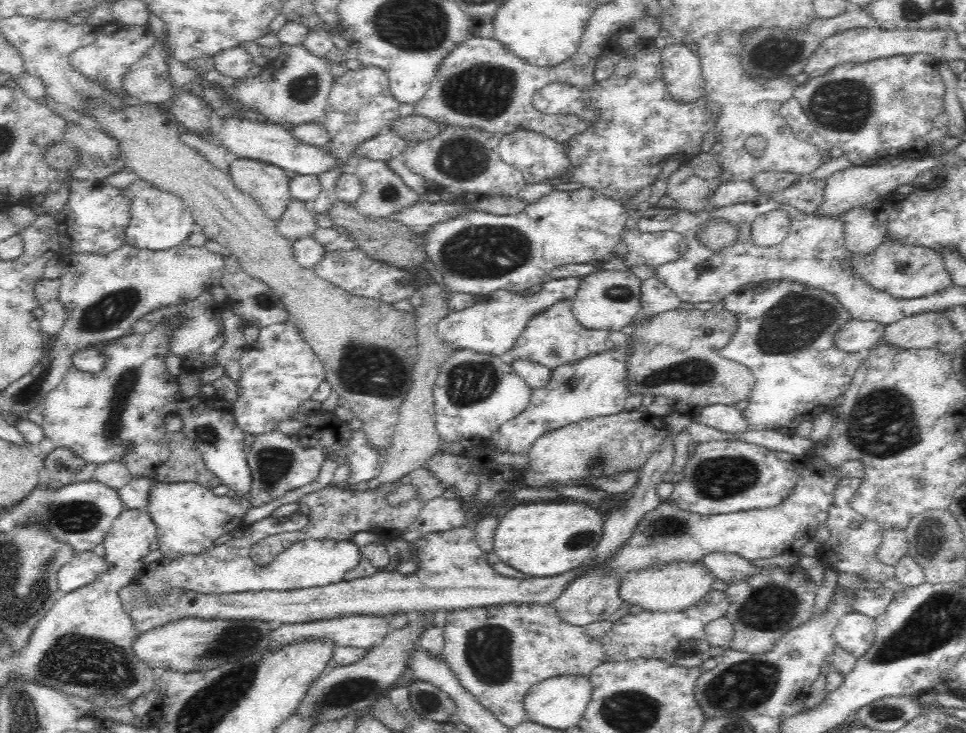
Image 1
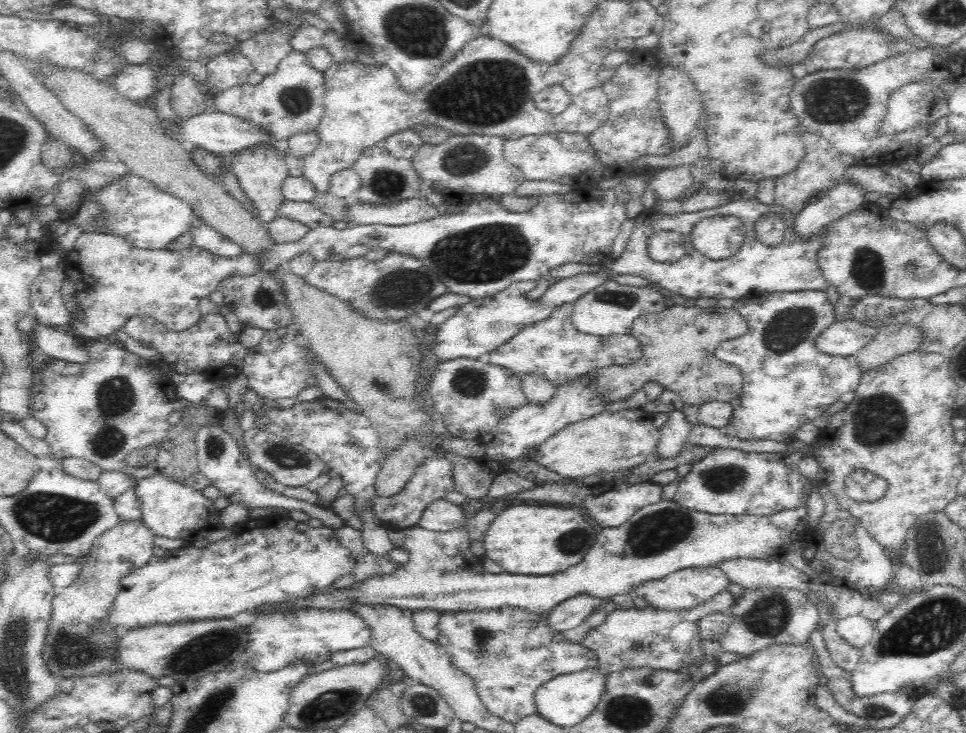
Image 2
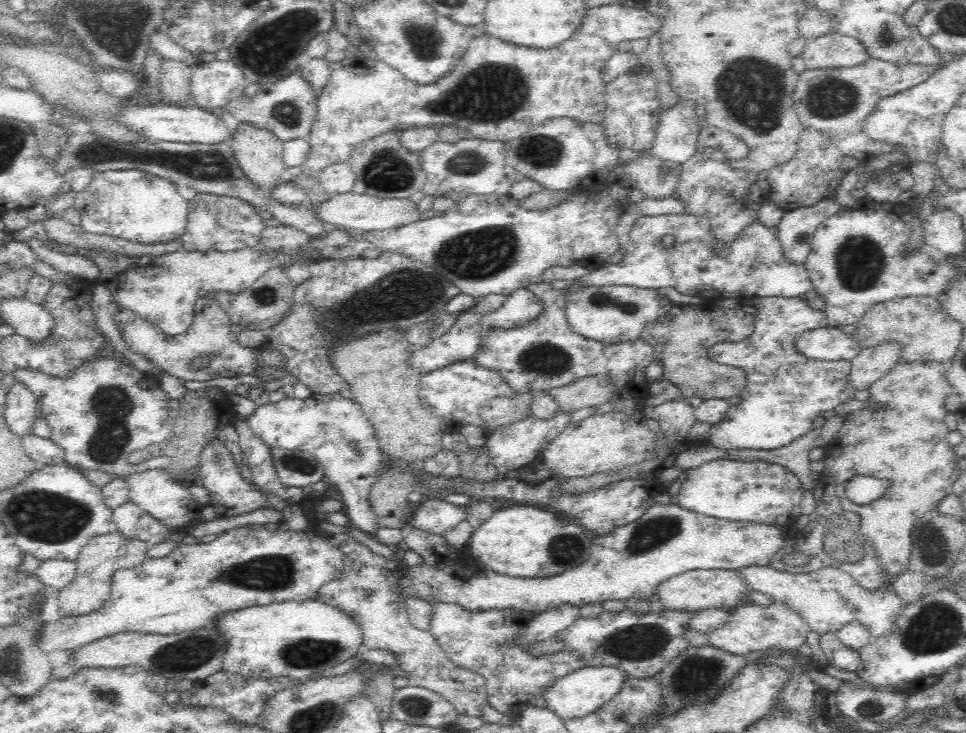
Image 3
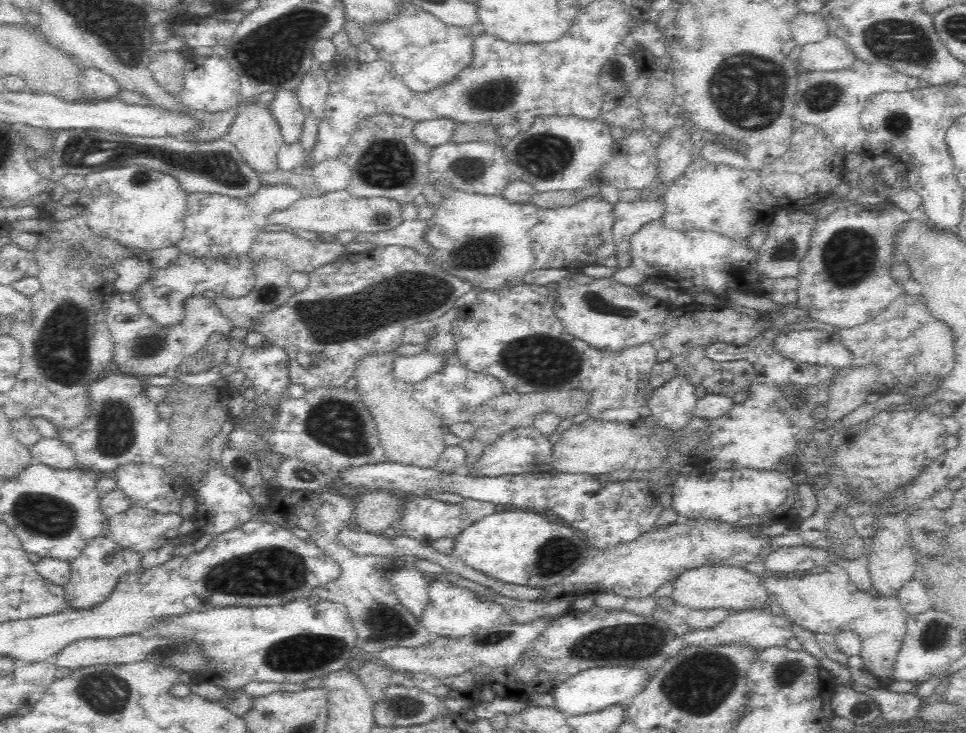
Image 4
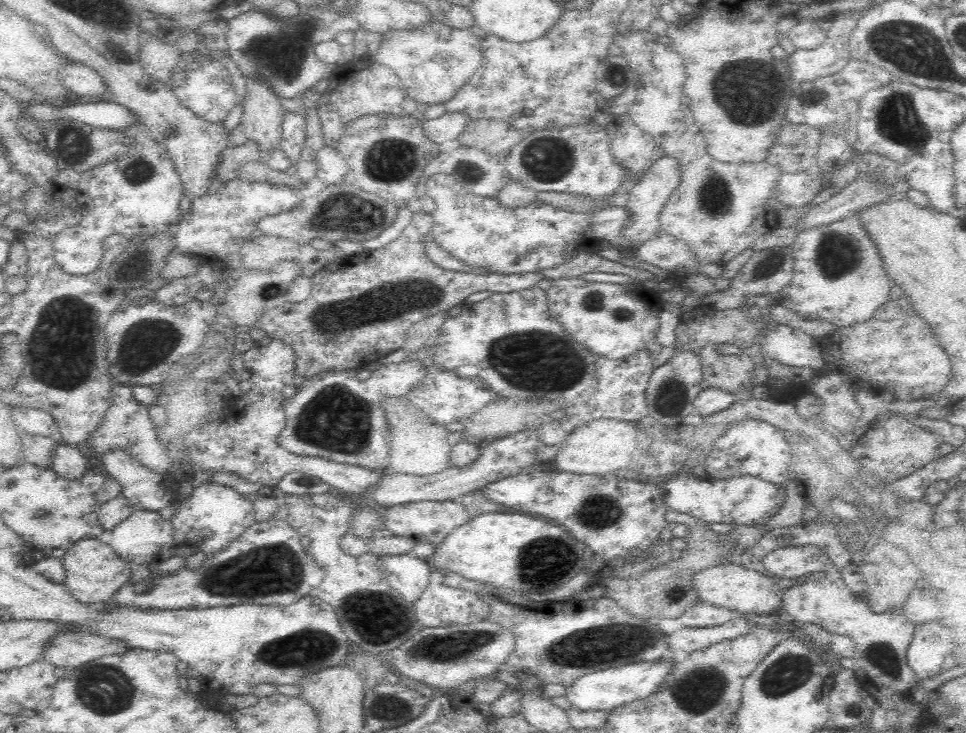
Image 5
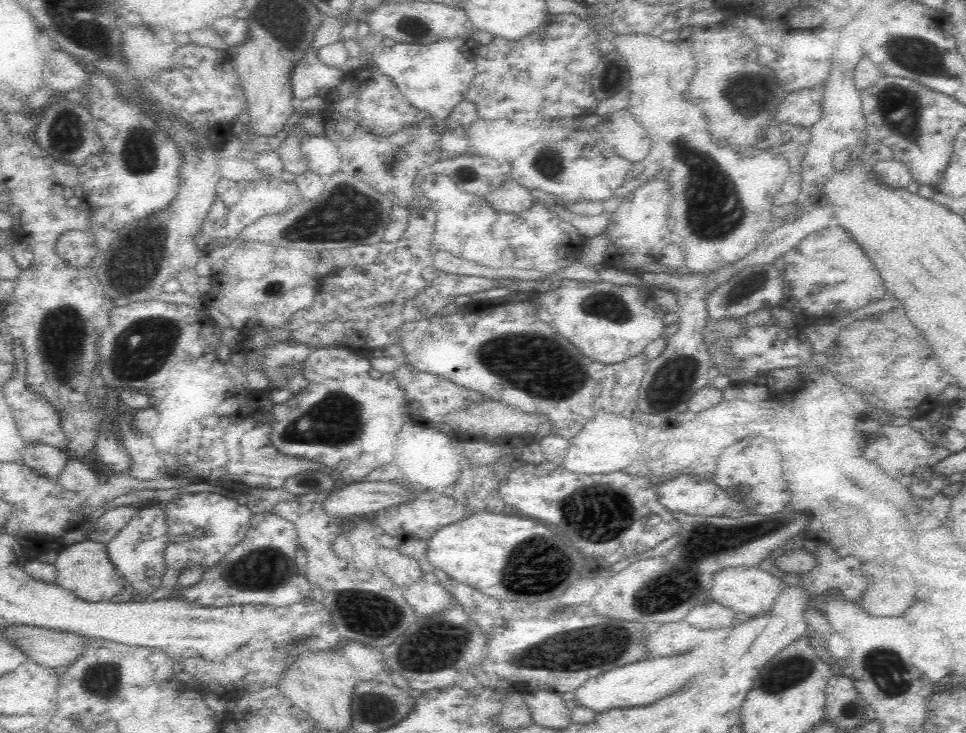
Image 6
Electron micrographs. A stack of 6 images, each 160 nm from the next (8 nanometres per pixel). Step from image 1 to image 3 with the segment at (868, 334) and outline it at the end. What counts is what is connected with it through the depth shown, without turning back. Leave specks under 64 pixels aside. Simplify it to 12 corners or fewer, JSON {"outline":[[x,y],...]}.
{"outline":[[827,325],[802,332],[795,348],[820,362],[851,362],[863,350]]}

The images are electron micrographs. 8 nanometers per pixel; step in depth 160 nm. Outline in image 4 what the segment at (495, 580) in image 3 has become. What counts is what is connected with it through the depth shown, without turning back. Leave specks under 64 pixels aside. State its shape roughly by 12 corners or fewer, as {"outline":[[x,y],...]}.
{"outline":[[678,515],[590,548],[557,595],[642,598],[702,565],[743,567],[770,536]]}

